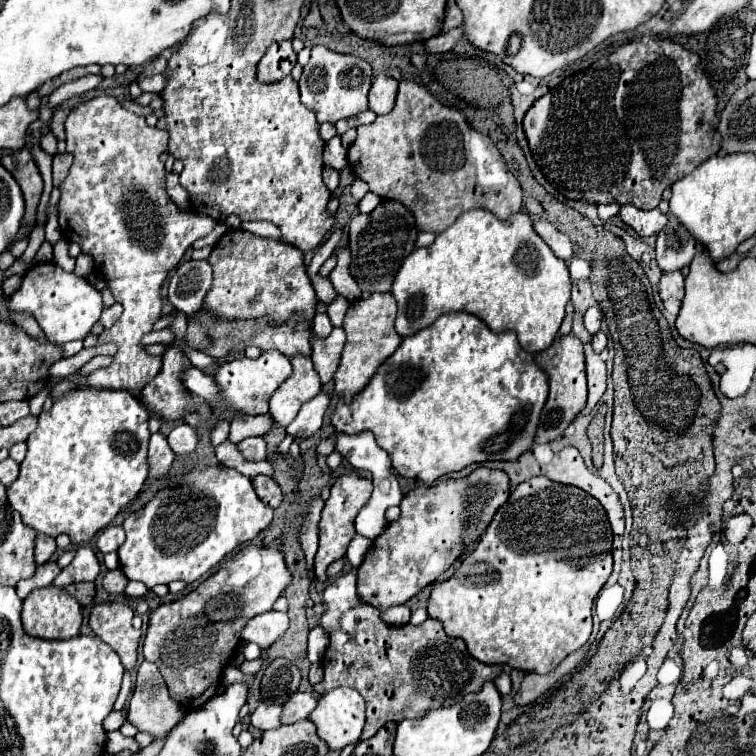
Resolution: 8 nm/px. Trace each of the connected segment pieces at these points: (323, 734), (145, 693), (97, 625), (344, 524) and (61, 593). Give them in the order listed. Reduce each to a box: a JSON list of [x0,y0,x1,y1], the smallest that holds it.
[[309,688,365,750],[127,660,183,738],[89,602,141,670],[315,474,373,582],[23,586,81,640]]

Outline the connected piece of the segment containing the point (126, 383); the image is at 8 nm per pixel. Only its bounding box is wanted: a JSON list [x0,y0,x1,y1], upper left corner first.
[59,96,215,394]

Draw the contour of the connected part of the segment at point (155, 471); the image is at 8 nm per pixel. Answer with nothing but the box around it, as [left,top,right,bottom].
[149,432,175,482]

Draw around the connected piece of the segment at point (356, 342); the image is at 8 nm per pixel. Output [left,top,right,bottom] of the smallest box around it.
[335,294,401,398]

